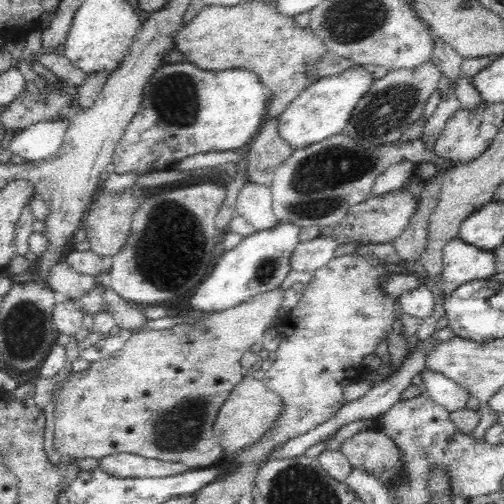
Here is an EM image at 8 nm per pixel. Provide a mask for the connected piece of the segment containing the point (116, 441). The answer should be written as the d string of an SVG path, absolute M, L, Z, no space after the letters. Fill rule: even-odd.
M280 287L270 290L270 292L262 292L252 296L250 300L246 300L234 308L227 308L222 312L216 312L208 316L208 318L199 319L194 324L178 324L168 330L146 330L144 332L132 333L124 346L110 354L104 356L102 360L91 362L91 365L81 372L71 372L73 375L65 386L61 386L58 390L59 396L55 402L54 408L54 448L60 453L61 457L76 460L79 458L104 459L116 453L128 453L143 456L144 458L154 458L158 460L166 460L167 462L176 462L184 464L188 470L211 468L216 464L225 461L223 446L213 432L213 424L215 423L219 408L228 398L232 389L247 375L244 368L240 365L244 352L250 350L250 346L262 339L262 336L268 328L273 327L274 318L278 314L278 309L283 301L283 290Z

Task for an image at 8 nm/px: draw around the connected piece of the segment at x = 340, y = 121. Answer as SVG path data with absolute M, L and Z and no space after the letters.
M354 65L337 75L327 76L309 84L286 106L278 116L278 133L294 149L306 148L314 142L322 142L346 128L352 110L358 100L368 92L374 82L370 67Z

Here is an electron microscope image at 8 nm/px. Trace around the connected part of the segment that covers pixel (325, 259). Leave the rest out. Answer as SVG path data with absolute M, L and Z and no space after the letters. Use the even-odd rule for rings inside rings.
M319 236L314 240L300 242L292 254L290 268L298 272L313 273L317 268L331 262L340 246L330 236Z

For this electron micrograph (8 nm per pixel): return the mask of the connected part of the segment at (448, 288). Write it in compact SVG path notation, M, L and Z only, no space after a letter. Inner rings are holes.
M458 237L450 240L443 248L443 270L439 284L444 298L461 284L471 280L486 280L496 273L492 251L480 250Z

